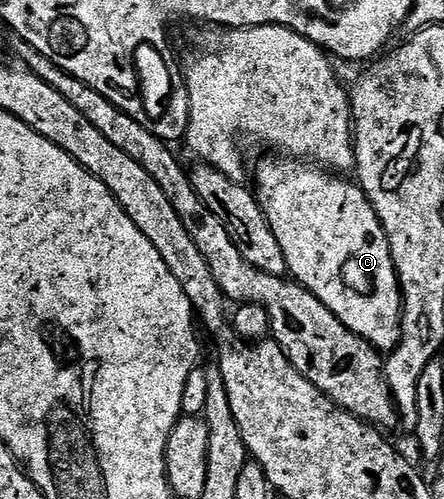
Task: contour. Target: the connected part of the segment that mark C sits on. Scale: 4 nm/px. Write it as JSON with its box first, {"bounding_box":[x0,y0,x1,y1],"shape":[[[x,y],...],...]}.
{"bounding_box":[256,156,402,352],"shape":[[[284,156],[264,158],[256,166],[256,203],[262,208],[282,256],[286,256],[288,274],[299,282],[350,332],[362,336],[376,350],[391,352],[400,342],[400,312],[402,299],[400,281],[394,268],[390,244],[370,200],[355,181],[347,182],[347,177],[337,176],[327,169],[304,160],[289,160]]]}

